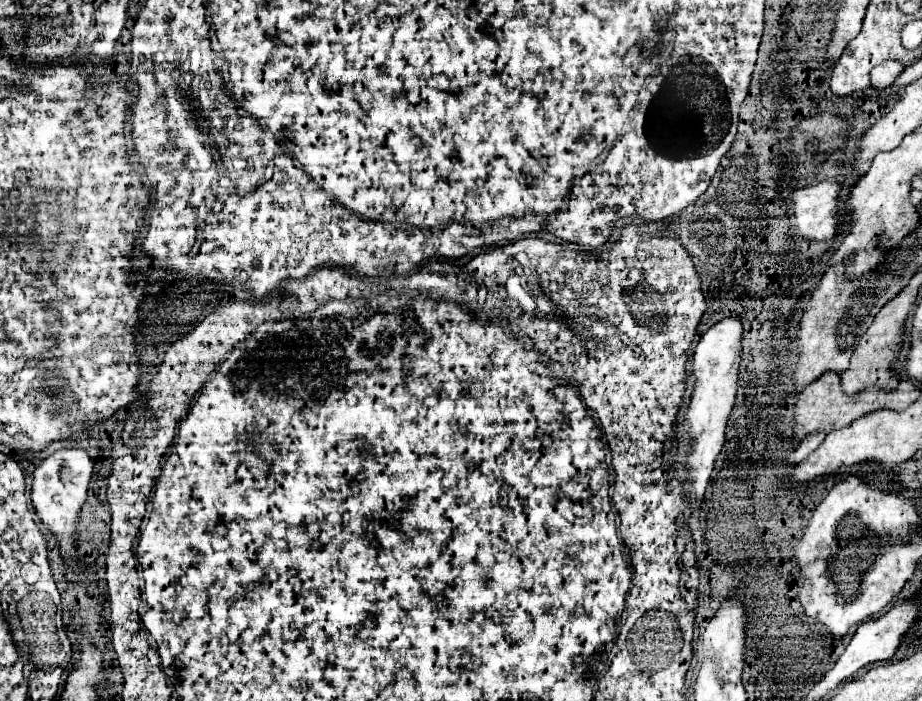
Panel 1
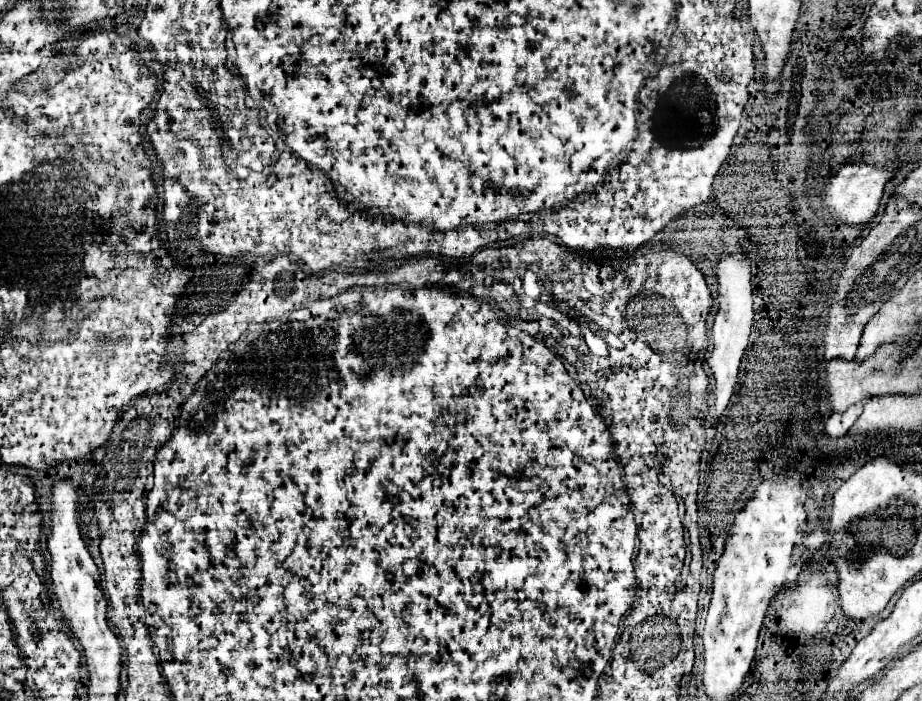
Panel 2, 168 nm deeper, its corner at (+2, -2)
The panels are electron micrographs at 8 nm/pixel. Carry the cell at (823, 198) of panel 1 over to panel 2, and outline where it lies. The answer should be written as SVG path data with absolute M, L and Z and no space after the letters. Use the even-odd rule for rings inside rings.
M854 163L854 165L844 165L828 183L826 195L822 197L822 205L832 213L834 219L842 223L868 223L876 213L878 205L884 193L884 185L894 179L898 173L896 167L886 167L886 165L866 165L866 163Z

